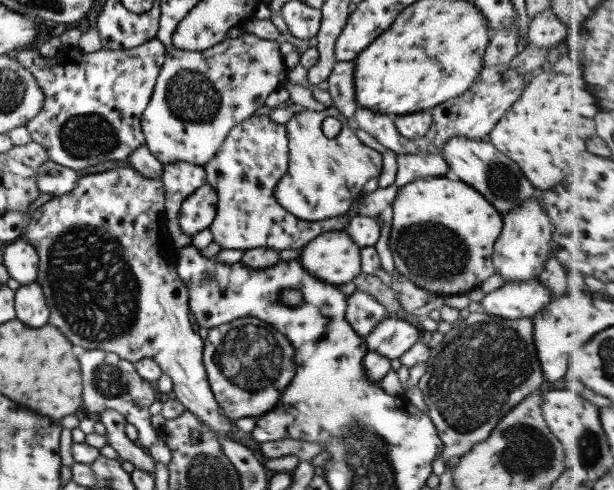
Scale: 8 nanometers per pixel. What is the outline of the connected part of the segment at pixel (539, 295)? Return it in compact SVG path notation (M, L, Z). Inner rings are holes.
M537 279L505 282L502 287L484 296L481 308L490 316L518 320L519 318L532 318L553 299L552 291Z

